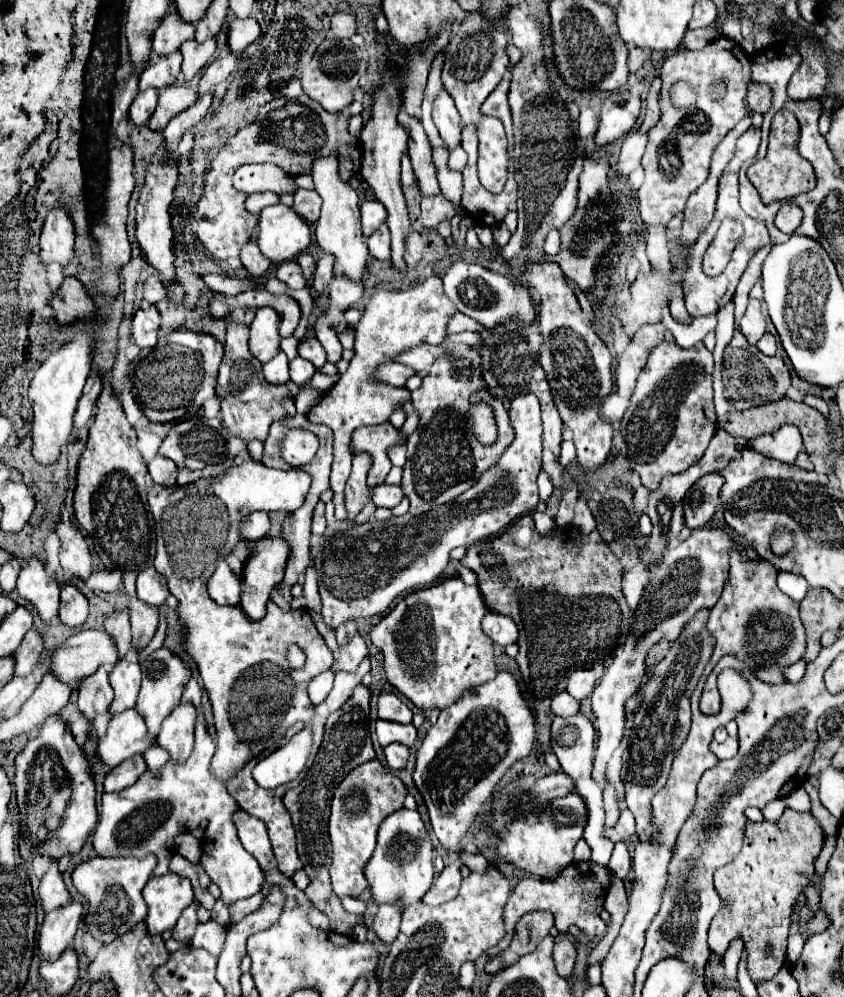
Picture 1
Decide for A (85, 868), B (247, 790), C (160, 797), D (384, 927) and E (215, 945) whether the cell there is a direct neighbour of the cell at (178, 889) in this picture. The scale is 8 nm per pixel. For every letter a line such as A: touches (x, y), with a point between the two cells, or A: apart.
A: touches (144, 897)
B: apart
C: touches (161, 874)
D: apart
E: apart

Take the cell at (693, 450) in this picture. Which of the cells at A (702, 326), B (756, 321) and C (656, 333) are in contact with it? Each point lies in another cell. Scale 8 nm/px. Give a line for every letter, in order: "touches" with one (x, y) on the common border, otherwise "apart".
A: touches (684, 347)
B: apart
C: touches (647, 358)

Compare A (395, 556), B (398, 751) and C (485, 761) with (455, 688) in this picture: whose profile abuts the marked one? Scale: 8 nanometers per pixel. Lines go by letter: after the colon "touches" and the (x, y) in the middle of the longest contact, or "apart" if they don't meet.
A: touches (409, 593)
B: apart
C: touches (470, 688)

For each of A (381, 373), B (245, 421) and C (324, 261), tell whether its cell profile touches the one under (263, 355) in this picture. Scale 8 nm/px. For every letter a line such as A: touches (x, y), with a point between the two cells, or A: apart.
A: apart
B: touches (250, 349)
C: apart

